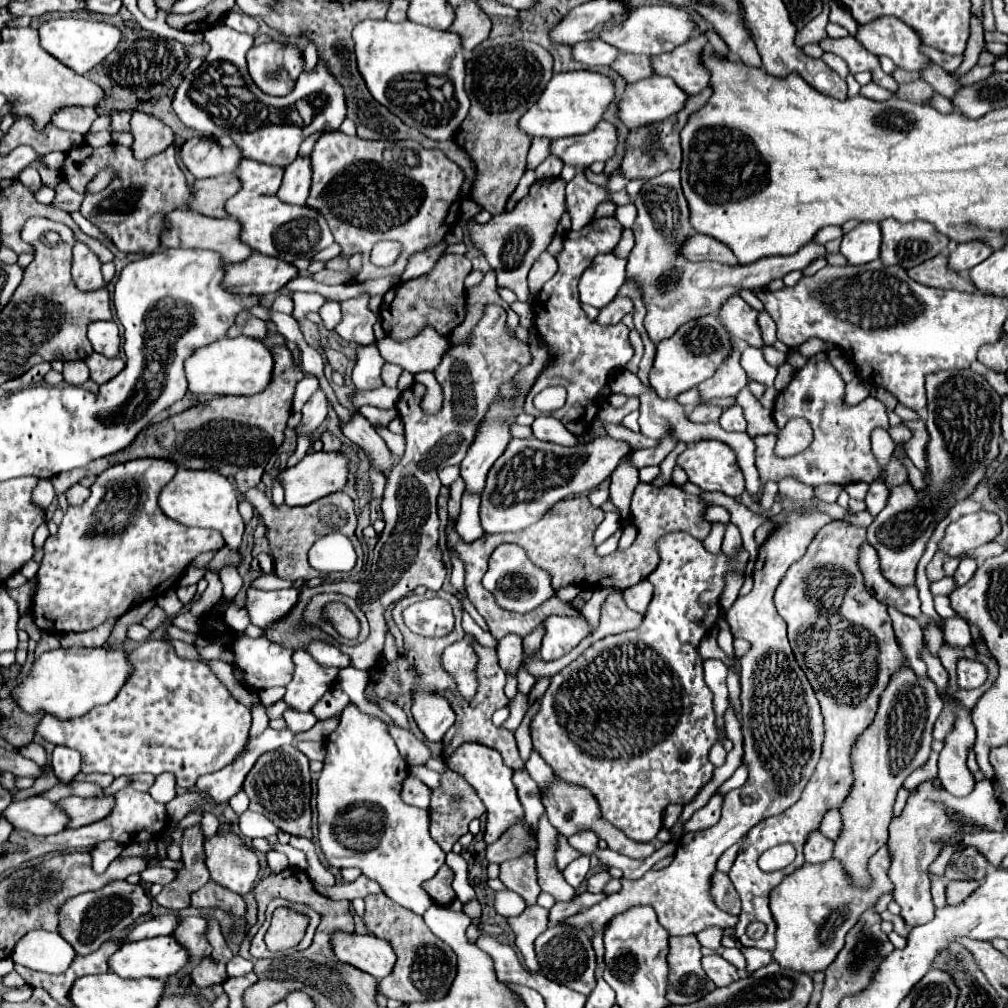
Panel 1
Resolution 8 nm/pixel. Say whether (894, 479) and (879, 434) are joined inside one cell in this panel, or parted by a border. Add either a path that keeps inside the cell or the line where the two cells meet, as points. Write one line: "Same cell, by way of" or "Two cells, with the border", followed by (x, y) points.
Two cells, with the border (882, 473), (884, 473), (887, 469), (888, 463), (891, 461), (892, 455), (894, 454), (894, 451), (896, 450), (897, 446)

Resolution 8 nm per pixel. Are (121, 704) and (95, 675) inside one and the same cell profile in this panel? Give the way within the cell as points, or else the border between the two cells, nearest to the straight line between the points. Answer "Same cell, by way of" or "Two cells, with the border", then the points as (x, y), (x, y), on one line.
Two cells, with the border (79, 717), (88, 713), (94, 707), (106, 705), (106, 703), (109, 703), (118, 695), (120, 689), (122, 689), (135, 671), (129, 654)

